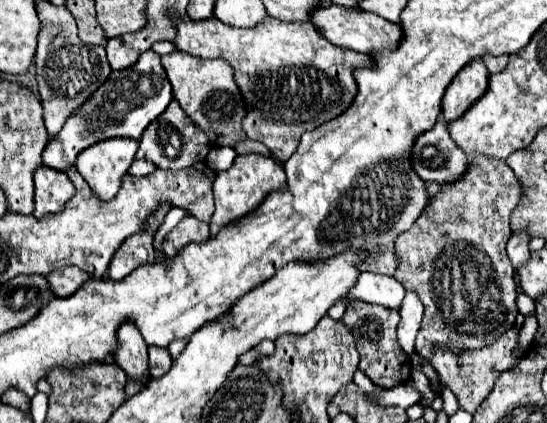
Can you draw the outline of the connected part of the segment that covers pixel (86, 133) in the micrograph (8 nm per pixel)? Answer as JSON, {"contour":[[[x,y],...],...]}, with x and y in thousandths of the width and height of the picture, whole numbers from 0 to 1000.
{"contour":[[[267,121],[256,139],[223,168],[205,168],[201,182],[183,201],[161,239],[146,253],[146,262],[132,267],[110,314],[88,333],[77,357],[77,390],[106,404],[124,404],[146,357],[161,352],[172,338],[205,329],[205,324],[234,324],[252,329],[260,310],[300,267],[307,243],[314,239],[314,206],[303,187],[303,173],[293,154],[293,130],[282,121]]]}

